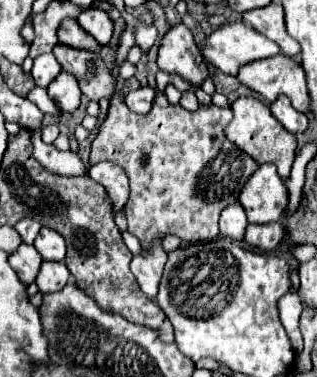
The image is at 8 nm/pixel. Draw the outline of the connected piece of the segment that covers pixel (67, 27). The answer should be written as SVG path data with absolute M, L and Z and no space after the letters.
M73 18L63 20L57 36L59 36L61 44L67 44L67 46L73 46L73 48L85 48L85 50L91 50L91 52L101 50L99 42L89 32L83 32L83 28L79 28L77 20L73 20Z

